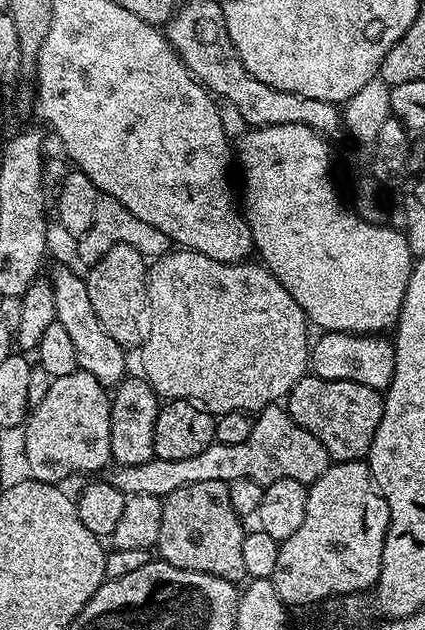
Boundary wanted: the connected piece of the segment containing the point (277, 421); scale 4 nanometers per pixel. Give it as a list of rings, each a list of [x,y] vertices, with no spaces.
[[[276,404],[258,411],[245,444],[221,444],[214,441],[209,448],[205,448],[205,452],[197,452],[197,456],[189,456],[185,460],[153,457],[145,464],[115,466],[109,481],[122,494],[164,499],[168,494],[177,492],[177,488],[185,488],[185,484],[202,484],[205,480],[230,484],[233,480],[244,478],[262,487],[277,480],[297,480],[310,484],[316,482],[332,462],[325,444],[321,444],[313,432],[301,428],[301,424],[292,420],[289,411],[282,405]]]

